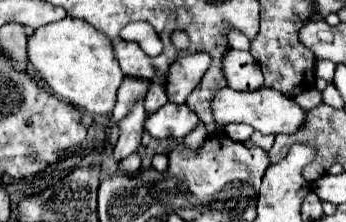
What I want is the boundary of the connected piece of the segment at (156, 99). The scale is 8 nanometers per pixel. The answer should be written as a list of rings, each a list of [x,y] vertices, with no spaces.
[[[151,82],[151,84],[149,84],[149,90],[147,90],[147,96],[145,96],[145,116],[157,112],[165,102],[167,102],[165,86]]]

